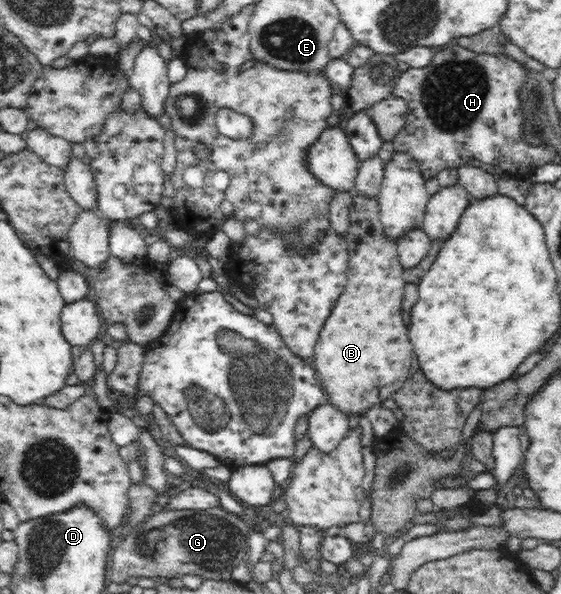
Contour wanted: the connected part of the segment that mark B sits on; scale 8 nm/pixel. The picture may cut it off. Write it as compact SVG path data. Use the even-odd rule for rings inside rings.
M362 194L353 195L349 212L350 225L345 236L349 251L349 282L319 334L317 348L314 348L315 356L310 361L318 374L322 389L327 393L329 403L347 416L356 414L361 417L371 406L390 398L405 384L410 364L413 364L413 346L407 338L407 326L401 318L405 269L398 257L396 240L388 238L382 229L379 211L375 198Z

